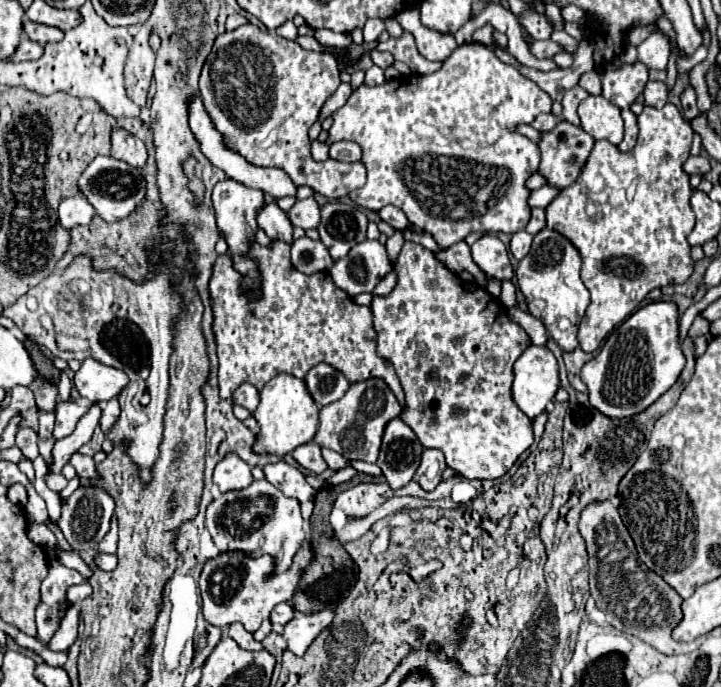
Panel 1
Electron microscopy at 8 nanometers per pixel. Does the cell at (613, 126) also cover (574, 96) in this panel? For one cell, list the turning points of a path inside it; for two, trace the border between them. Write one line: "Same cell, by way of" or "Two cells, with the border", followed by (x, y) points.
Two cells, with the border (580, 126), (580, 118), (577, 112), (577, 108), (579, 107), (579, 104), (584, 99), (586, 99), (586, 97), (588, 97), (589, 94)

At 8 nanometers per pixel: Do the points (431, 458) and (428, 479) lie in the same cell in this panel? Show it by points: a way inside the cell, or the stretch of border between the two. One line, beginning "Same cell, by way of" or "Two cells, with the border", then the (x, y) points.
Same cell, by way of (431, 470)

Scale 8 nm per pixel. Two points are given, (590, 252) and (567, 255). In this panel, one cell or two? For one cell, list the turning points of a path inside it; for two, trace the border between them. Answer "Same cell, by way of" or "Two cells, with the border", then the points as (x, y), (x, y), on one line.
Two cells, with the border (546, 228), (553, 229), (568, 239), (578, 250), (581, 257), (582, 278), (584, 285), (586, 285), (591, 293), (591, 303), (586, 309), (577, 334)

